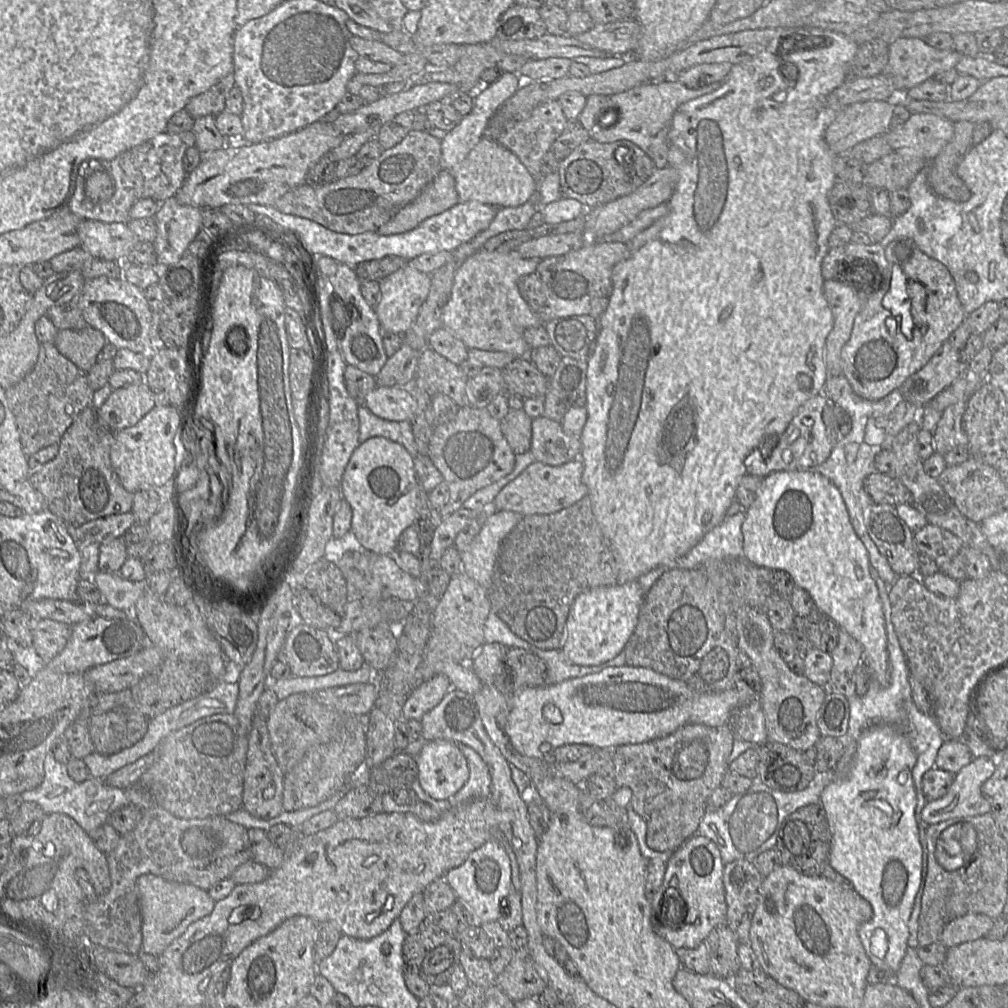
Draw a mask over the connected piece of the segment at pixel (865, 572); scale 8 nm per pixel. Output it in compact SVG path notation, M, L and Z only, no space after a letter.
M815 470L770 473L763 478L760 495L747 508L741 530L743 557L758 567L789 574L796 587L807 591L814 601L815 608L825 613L840 629L845 630L861 644L863 664L869 677L881 686L888 686L890 671L882 602L871 575L868 552L854 531L838 488Z

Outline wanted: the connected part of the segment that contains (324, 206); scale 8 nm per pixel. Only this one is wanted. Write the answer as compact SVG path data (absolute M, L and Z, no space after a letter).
M411 130L398 144L384 150L359 173L322 185L314 185L307 181L288 191L273 206L282 213L310 219L339 233L356 235L376 231L401 208L415 200L441 170L441 140L427 131Z

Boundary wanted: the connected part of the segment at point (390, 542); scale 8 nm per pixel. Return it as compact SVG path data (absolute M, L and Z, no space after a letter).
M372 437L360 443L344 470L340 490L351 507L350 531L360 548L379 555L395 553L401 533L416 522L418 479L405 447L385 437Z

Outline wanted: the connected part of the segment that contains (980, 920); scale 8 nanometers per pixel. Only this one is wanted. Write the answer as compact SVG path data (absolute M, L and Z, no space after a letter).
M971 913L949 922L943 929L939 942L951 948L985 937L994 925L994 919L985 914Z

